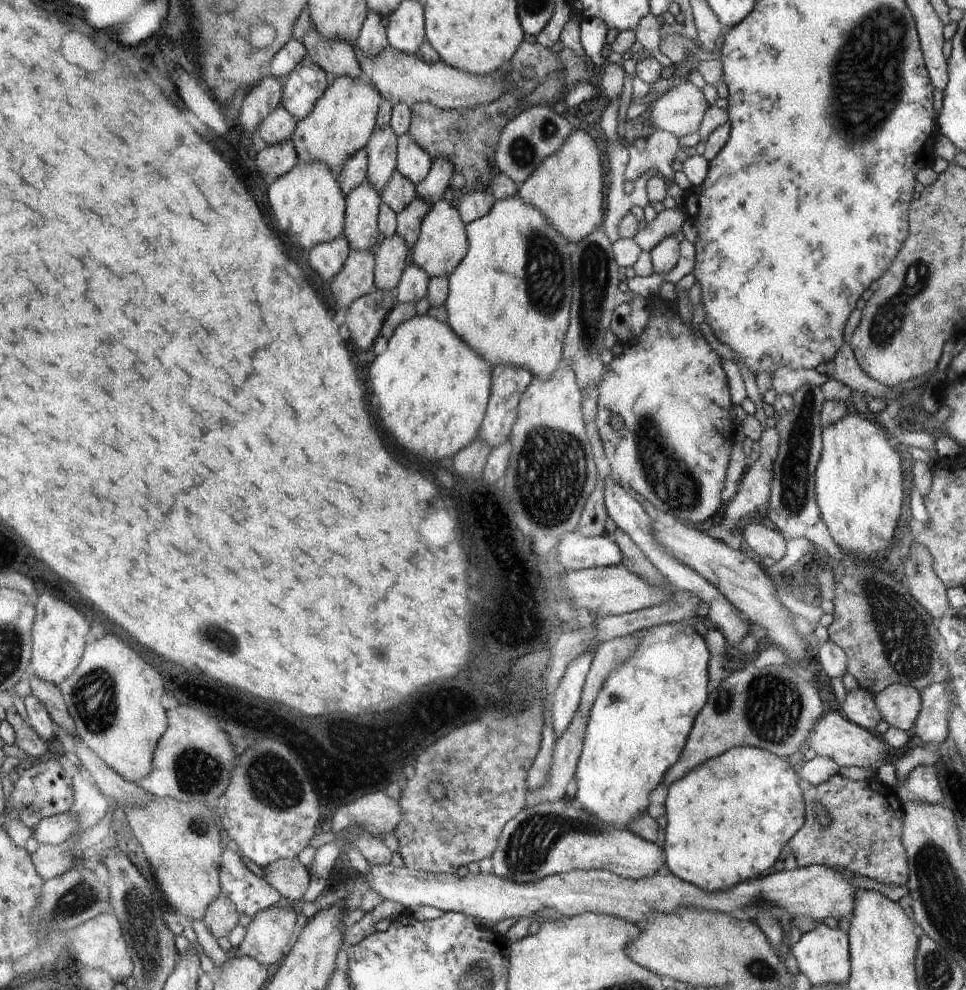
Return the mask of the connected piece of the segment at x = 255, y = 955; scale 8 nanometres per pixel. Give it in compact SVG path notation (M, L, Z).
M286 903L260 911L245 928L246 934L238 948L232 948L230 957L250 957L265 967L282 962L284 948L296 930L296 911Z

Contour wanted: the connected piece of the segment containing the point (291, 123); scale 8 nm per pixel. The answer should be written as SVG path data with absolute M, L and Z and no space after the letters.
M280 104L258 127L258 134L260 134L267 146L271 147L290 141L296 125L297 120Z

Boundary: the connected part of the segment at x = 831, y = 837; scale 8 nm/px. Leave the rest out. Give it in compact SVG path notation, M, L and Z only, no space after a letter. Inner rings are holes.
M834 774L827 782L812 786L799 778L798 786L804 802L804 826L787 843L787 851L800 865L825 865L827 868L848 870L856 877L865 876L882 884L906 885L909 868L906 850L900 842L902 809L891 788L876 778L848 780ZM812 802L822 804L830 816L830 824L822 828L816 822Z

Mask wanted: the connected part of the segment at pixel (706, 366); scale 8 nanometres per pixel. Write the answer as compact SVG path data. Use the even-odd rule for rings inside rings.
M651 302L650 314L651 317L647 322L645 329L636 336L633 336L628 343L622 343L622 355L614 357L611 364L607 364L607 373L603 376L604 380L599 384L599 397L597 400L597 427L603 449L605 450L606 458L610 463L614 476L618 476L618 480L624 487L630 487L640 496L643 496L650 504L653 504L657 510L674 516L678 523L697 523L705 522L714 516L721 508L721 493L724 489L725 481L727 480L727 470L731 457L731 448L733 445L733 422L730 417L730 408L732 408L732 399L730 397L730 389L728 388L728 380L722 369L722 364L718 354L706 342L701 330L697 331L693 327L686 326L682 323L678 314L673 316L665 316L661 313L661 305L653 305ZM613 414L618 414L620 418L624 418L624 430L615 432L610 427L610 417Z

